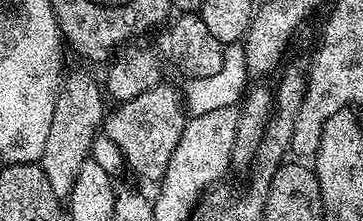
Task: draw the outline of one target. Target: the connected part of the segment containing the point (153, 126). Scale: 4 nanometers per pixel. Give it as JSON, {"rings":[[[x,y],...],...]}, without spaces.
{"rings":[[[160,83],[113,109],[115,110],[110,110],[104,116],[101,128],[103,134],[119,147],[129,169],[131,167],[143,179],[153,183],[160,182],[187,120],[187,110],[180,88],[178,91],[171,85]]]}

